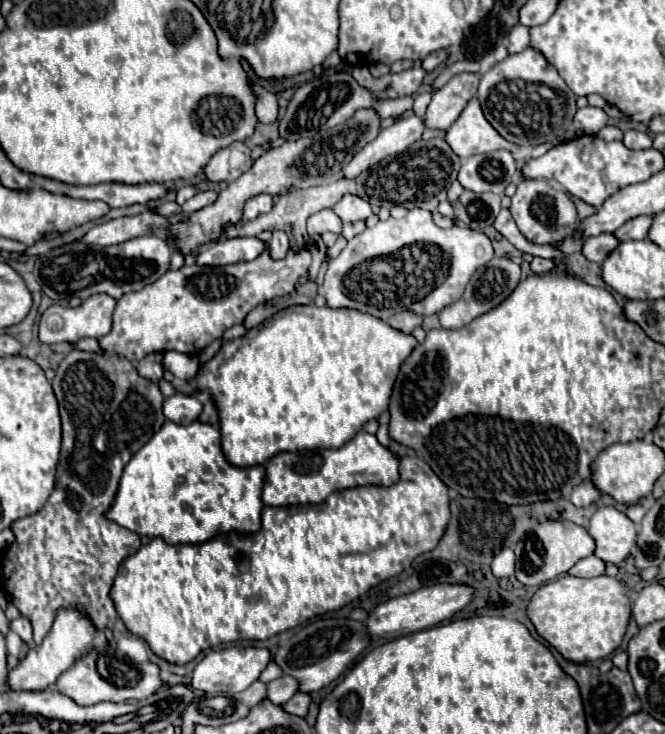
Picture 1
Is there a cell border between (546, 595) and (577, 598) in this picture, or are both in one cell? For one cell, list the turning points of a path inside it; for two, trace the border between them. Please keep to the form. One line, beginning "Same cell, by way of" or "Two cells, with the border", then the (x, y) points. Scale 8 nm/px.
Same cell, by way of (546, 590)

